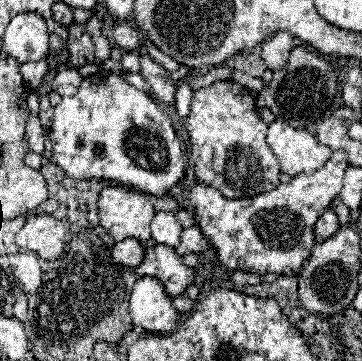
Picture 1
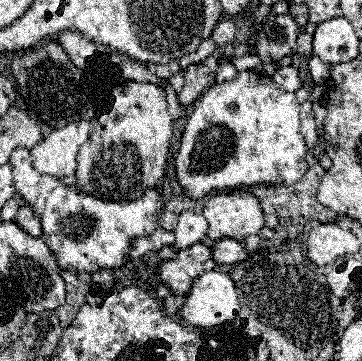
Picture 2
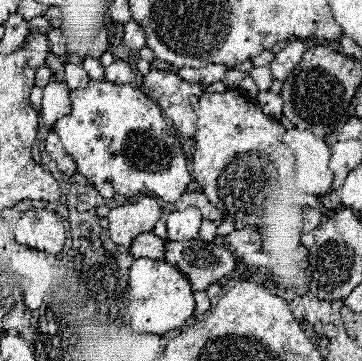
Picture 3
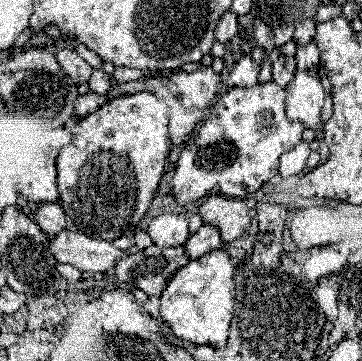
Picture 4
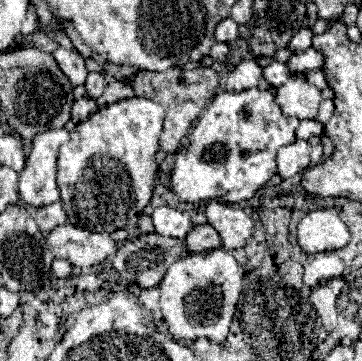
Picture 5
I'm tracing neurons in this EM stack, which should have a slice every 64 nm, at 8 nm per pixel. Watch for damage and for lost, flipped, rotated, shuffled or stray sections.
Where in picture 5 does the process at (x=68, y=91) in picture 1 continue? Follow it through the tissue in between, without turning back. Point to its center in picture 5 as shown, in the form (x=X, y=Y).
(x=276, y=74)

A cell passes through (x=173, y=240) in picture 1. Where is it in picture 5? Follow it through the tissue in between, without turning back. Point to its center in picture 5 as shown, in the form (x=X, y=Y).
(x=172, y=224)

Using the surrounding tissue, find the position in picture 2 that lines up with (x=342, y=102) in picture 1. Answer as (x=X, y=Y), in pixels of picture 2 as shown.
(x=17, y=99)

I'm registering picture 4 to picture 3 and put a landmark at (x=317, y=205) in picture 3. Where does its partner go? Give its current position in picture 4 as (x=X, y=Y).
(x=41, y=206)

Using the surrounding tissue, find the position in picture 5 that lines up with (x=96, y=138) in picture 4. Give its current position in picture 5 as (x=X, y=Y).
(x=96, y=141)

